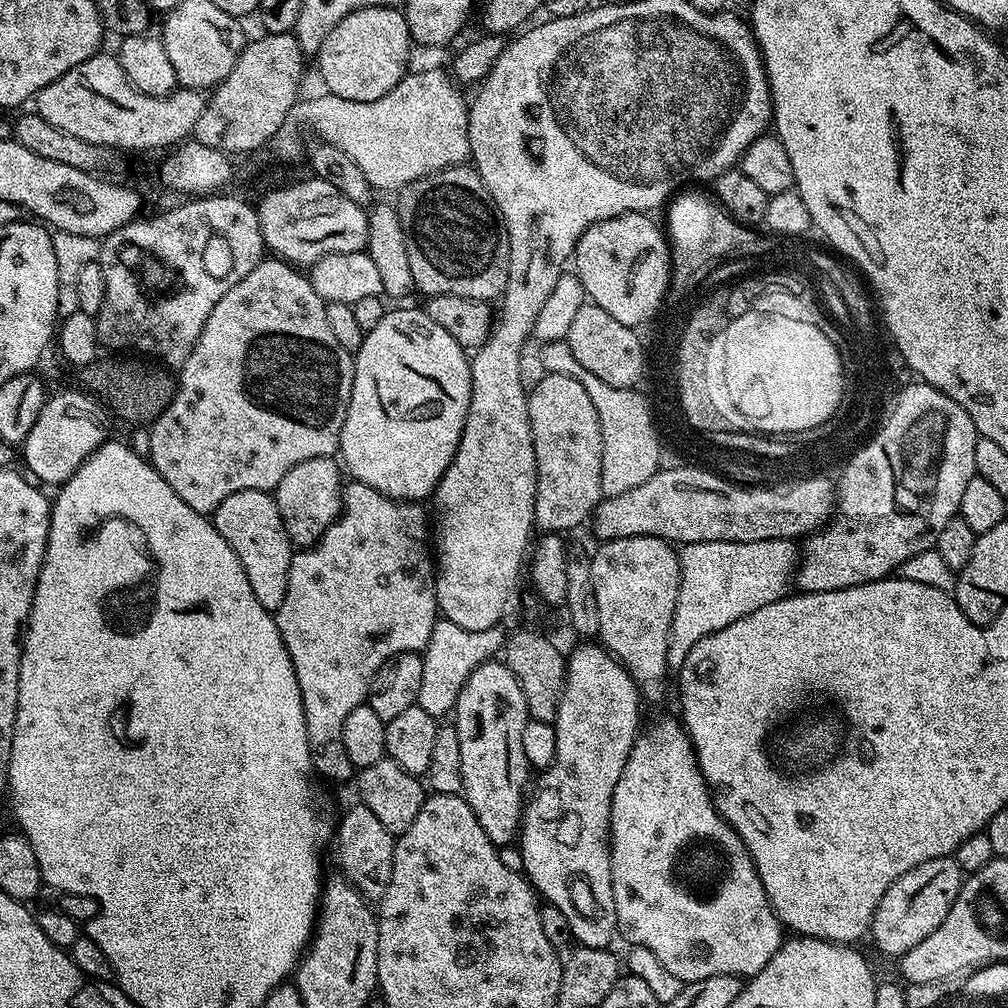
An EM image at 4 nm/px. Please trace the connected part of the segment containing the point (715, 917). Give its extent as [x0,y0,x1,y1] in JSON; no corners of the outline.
[610,719,786,982]

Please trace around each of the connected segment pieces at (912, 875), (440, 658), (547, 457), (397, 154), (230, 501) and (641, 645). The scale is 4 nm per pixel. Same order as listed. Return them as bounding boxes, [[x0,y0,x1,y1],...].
[[870,856,965,958],[416,618,506,718],[527,372,602,534],[294,68,470,193],[210,490,294,614],[590,536,680,701]]

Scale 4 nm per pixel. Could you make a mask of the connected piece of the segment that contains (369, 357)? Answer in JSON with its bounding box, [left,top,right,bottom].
[339,307,472,502]

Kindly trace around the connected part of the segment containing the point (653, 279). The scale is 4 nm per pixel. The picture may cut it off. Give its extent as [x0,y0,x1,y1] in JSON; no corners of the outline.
[574,212,672,329]

